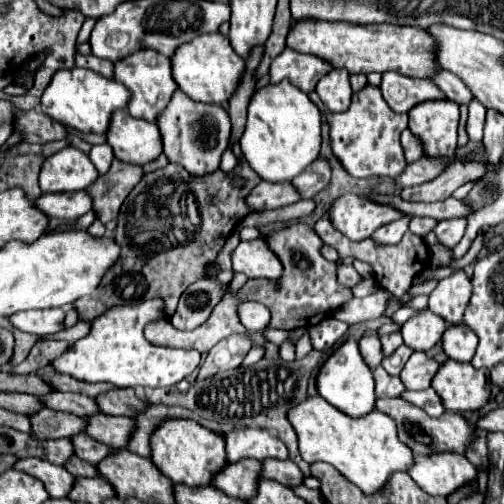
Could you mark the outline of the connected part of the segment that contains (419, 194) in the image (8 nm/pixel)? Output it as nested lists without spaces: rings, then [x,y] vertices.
[[[466,161],[466,163],[452,163],[448,169],[438,175],[436,179],[416,185],[416,187],[406,187],[402,189],[400,197],[410,199],[410,201],[444,201],[448,199],[460,185],[468,181],[476,181],[486,173],[486,163],[482,161]]]

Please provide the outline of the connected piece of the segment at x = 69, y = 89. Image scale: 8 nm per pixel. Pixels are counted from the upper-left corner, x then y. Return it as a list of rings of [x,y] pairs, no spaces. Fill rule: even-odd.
[[[72,67],[72,69],[56,71],[56,75],[52,77],[50,85],[46,87],[46,91],[42,95],[40,109],[50,119],[60,121],[62,125],[72,127],[80,133],[106,135],[114,111],[126,109],[128,103],[130,103],[130,91],[126,91],[126,87],[122,83],[118,83],[114,79],[104,79],[102,75],[88,71],[88,69]]]

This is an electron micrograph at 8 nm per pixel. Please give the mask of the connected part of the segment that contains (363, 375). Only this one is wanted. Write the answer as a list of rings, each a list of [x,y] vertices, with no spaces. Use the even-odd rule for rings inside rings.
[[[348,339],[342,347],[338,347],[332,357],[322,365],[318,379],[318,393],[336,409],[350,417],[364,417],[370,411],[374,411],[376,395],[374,395],[374,379],[372,379],[372,369],[364,363],[360,351],[358,351],[358,341]]]

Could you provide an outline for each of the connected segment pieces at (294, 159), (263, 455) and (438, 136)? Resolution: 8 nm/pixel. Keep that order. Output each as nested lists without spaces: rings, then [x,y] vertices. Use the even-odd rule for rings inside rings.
[[[282,81],[256,91],[248,105],[246,129],[240,147],[252,169],[270,183],[286,183],[300,175],[320,155],[322,117],[318,107],[298,87]]]
[[[238,429],[228,435],[226,439],[226,451],[228,451],[228,461],[236,463],[246,457],[254,459],[288,459],[288,449],[286,445],[268,435],[264,429]]]
[[[452,99],[422,101],[408,111],[410,131],[424,143],[426,155],[454,155],[460,111]]]

